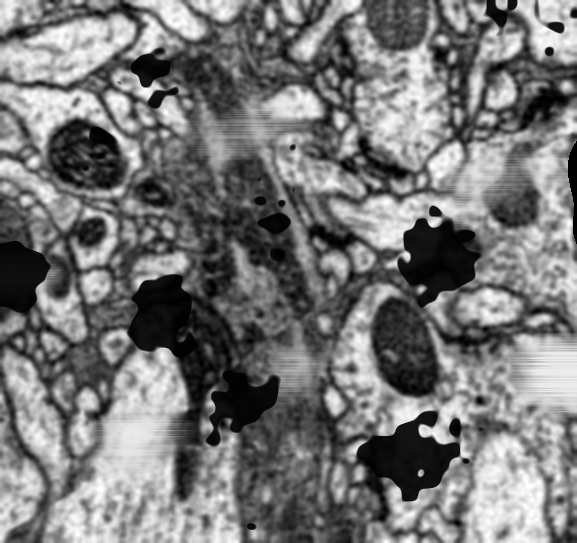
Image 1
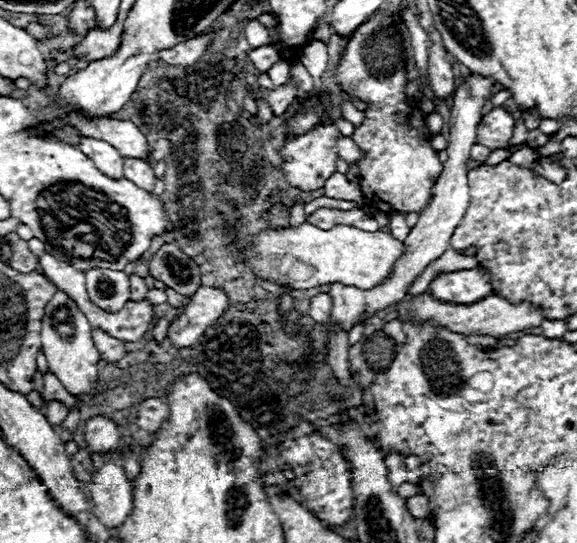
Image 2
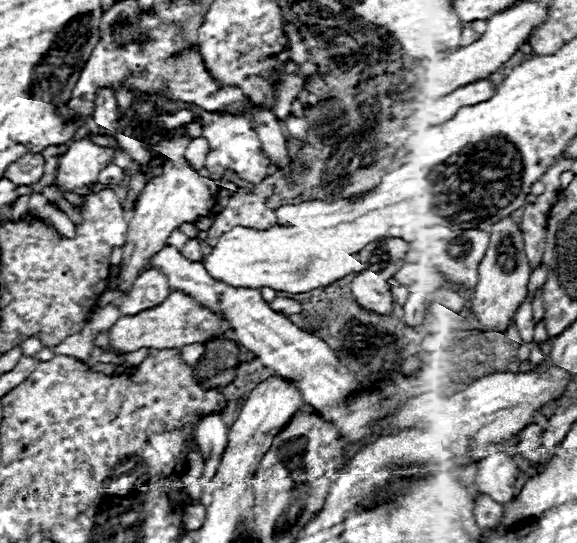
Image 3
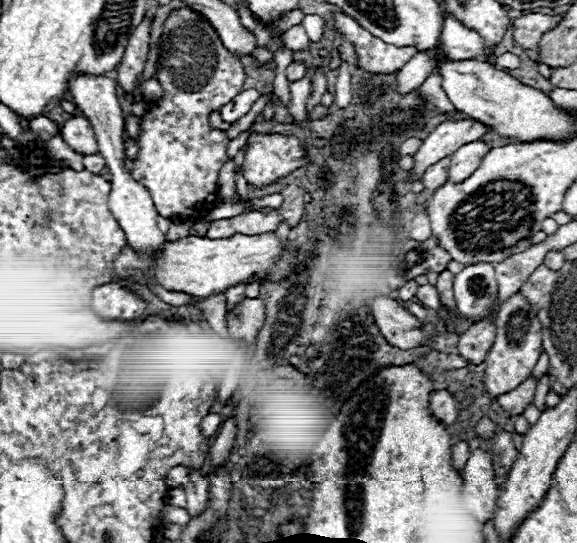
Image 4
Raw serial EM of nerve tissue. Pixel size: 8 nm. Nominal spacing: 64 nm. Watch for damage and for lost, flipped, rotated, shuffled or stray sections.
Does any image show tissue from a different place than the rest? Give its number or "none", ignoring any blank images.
none

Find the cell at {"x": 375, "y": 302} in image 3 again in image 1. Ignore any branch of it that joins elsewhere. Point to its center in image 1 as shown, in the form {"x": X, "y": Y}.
{"x": 150, "y": 272}

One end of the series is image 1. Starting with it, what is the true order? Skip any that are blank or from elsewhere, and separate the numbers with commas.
1, 4, 2, 3

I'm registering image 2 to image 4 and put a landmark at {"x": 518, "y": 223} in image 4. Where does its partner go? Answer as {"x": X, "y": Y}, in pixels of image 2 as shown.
{"x": 59, "y": 228}

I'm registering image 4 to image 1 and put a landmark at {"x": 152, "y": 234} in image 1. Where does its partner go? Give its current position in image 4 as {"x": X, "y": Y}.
{"x": 424, "y": 291}

